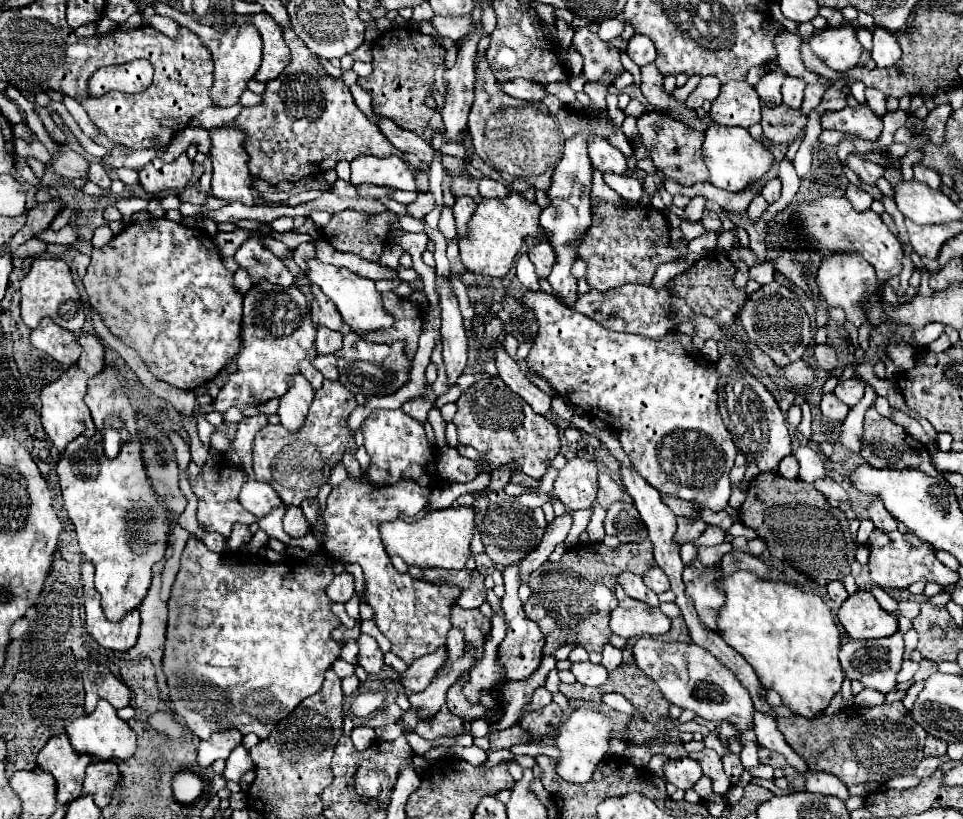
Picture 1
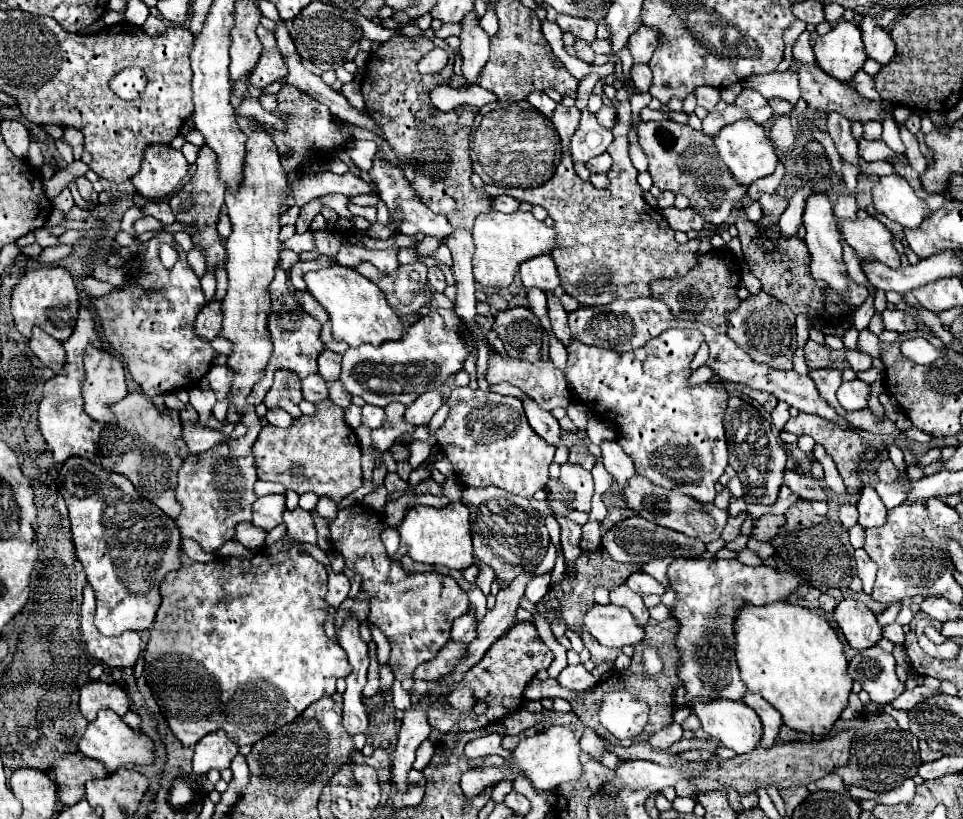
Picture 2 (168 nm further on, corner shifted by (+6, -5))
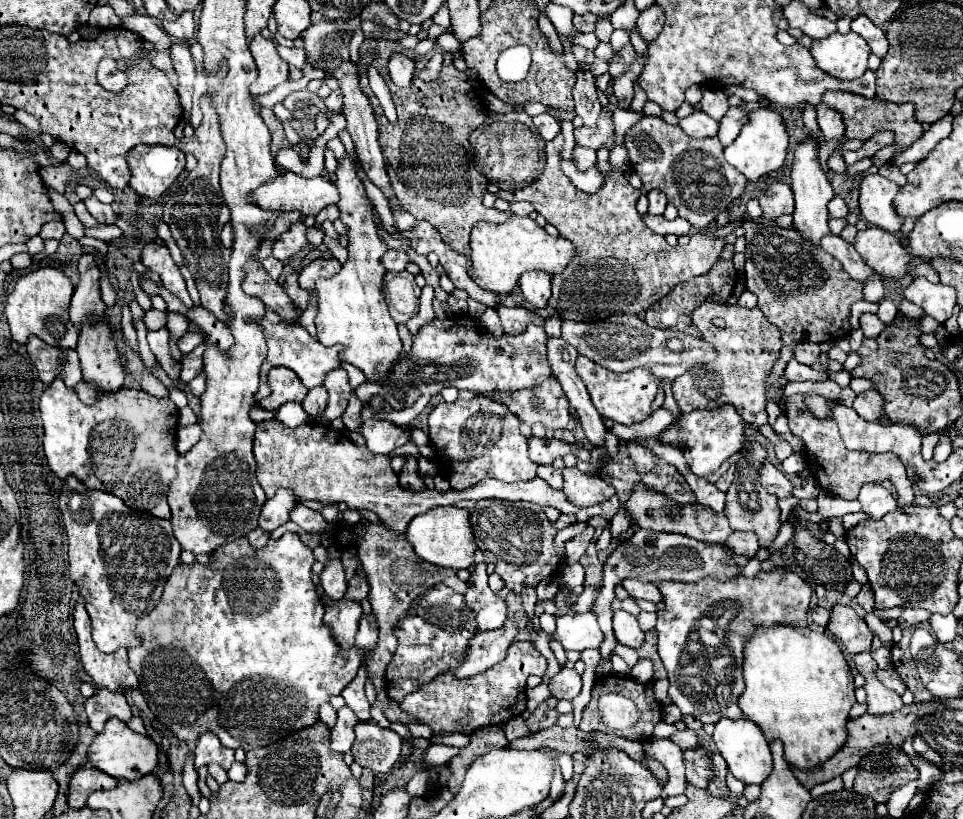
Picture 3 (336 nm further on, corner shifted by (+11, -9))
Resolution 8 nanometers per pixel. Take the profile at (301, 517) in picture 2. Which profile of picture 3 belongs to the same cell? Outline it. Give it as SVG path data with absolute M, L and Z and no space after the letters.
M297 504L297 508L291 510L291 520L305 532L319 532L327 528L327 522L319 512L309 510L307 506L301 506L301 504Z

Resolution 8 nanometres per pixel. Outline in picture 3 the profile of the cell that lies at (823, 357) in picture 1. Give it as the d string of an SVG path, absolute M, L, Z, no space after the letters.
M799 342L795 346L795 360L807 366L813 366L819 360L819 344L811 344L811 342Z

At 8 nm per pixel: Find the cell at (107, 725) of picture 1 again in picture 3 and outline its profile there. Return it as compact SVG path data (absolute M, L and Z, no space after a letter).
M109 718L105 722L105 730L93 738L93 742L87 750L87 758L95 768L99 768L101 772L105 772L117 780L137 780L139 776L153 772L153 768L157 766L157 760L159 760L159 748L149 736L141 736L141 734L133 732L125 722Z

